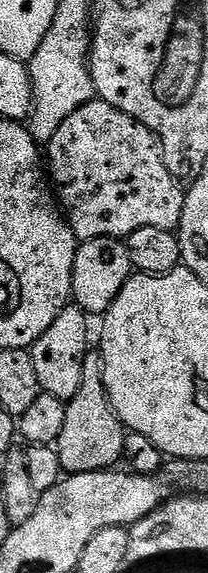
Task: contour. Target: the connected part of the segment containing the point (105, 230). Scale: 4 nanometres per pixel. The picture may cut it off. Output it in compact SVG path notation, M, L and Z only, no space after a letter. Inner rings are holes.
M100 100L88 102L59 124L59 132L55 132L47 144L47 170L56 201L73 234L81 242L96 238L125 240L130 234L139 232L139 228L176 231L181 225L186 191L167 168L160 138L139 120L127 116L127 112L111 108L111 104Z

